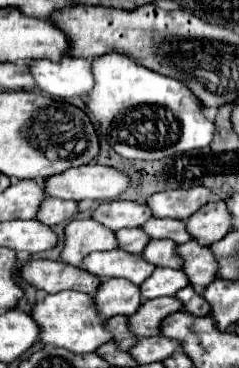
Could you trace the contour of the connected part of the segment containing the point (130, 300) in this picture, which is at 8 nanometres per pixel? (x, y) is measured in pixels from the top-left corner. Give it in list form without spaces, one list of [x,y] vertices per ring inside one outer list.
[[[107,279],[99,285],[99,291],[95,293],[95,303],[99,313],[109,319],[115,315],[127,315],[131,317],[137,313],[141,299],[141,289],[135,283],[129,283],[127,279]]]

